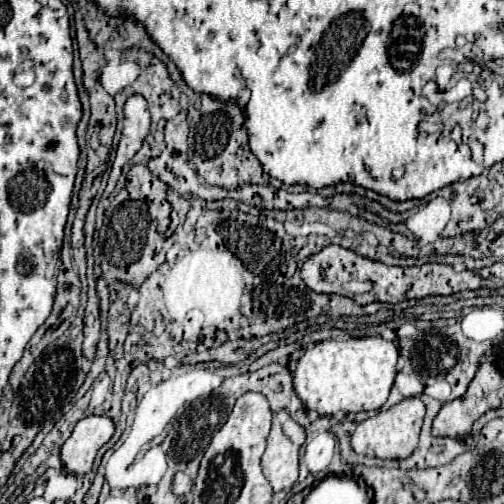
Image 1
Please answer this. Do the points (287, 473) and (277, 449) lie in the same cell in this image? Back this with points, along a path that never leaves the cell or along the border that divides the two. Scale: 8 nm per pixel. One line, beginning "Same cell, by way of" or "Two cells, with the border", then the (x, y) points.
Same cell, by way of (280, 462)

